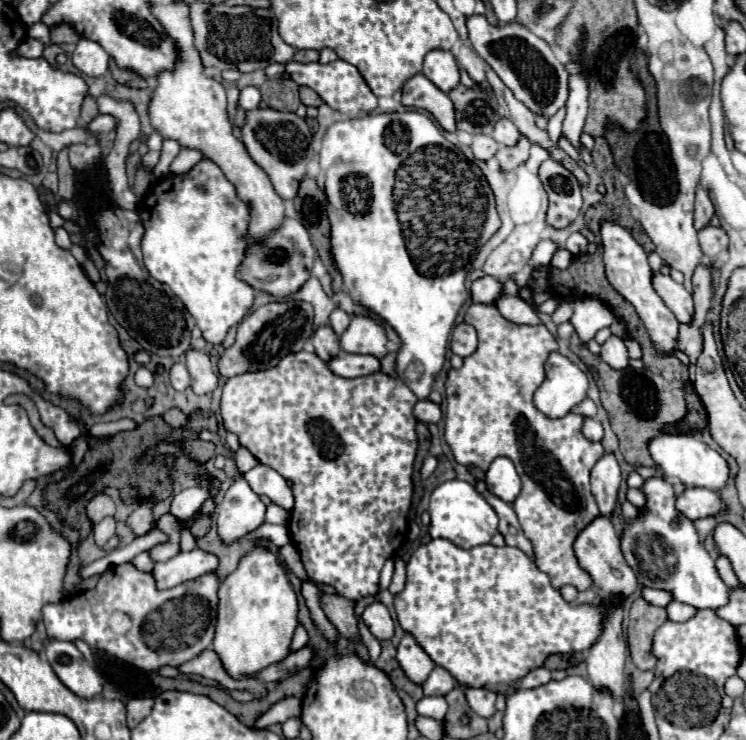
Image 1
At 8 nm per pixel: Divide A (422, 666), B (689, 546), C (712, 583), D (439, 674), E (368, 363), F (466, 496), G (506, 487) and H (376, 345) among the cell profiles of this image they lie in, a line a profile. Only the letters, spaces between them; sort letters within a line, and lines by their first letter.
A
B C
D
E
F
G
H

